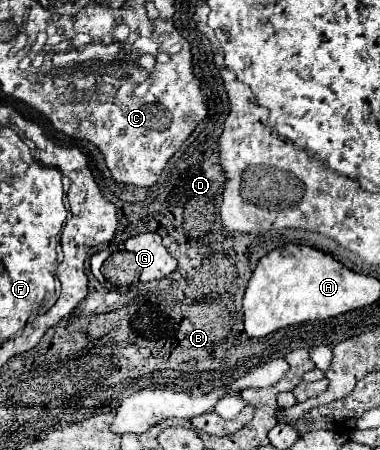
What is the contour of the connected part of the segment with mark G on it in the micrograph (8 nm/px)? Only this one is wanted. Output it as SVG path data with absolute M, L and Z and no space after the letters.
M142 233L124 243L120 251L114 251L102 265L102 275L116 287L130 287L132 283L146 283L152 279L162 279L176 269L176 261L170 257L168 249L162 245L162 237L156 233Z

